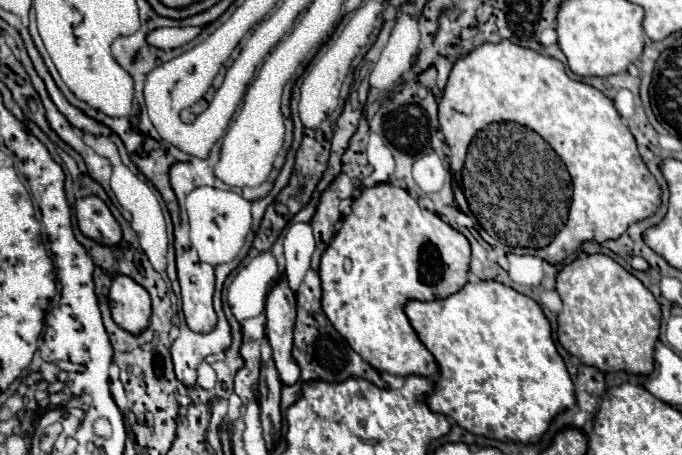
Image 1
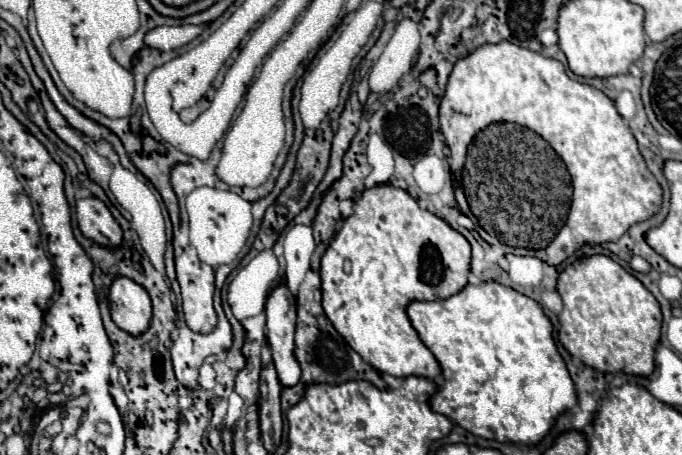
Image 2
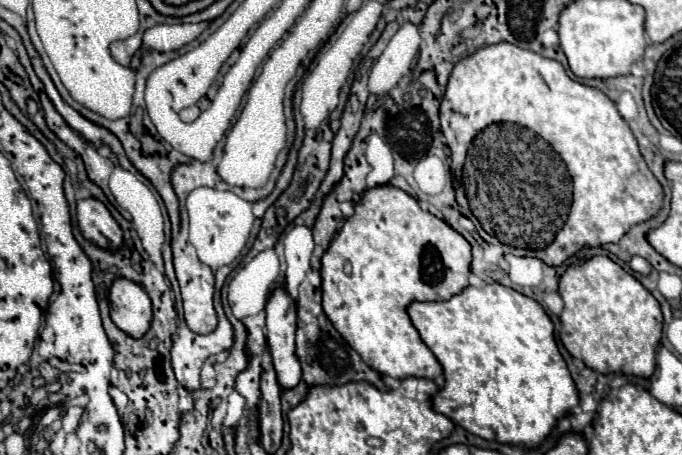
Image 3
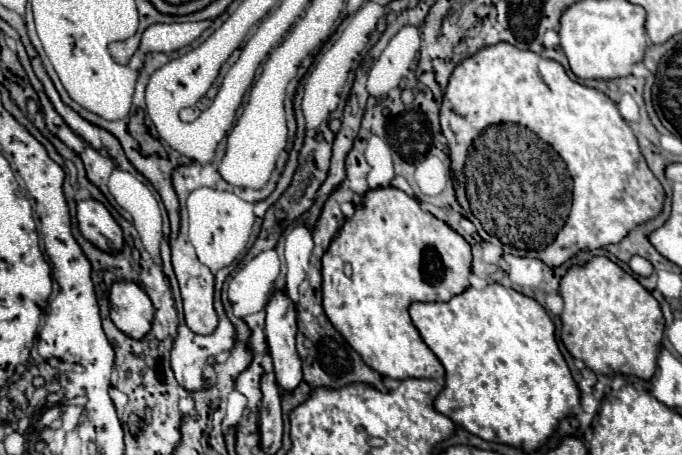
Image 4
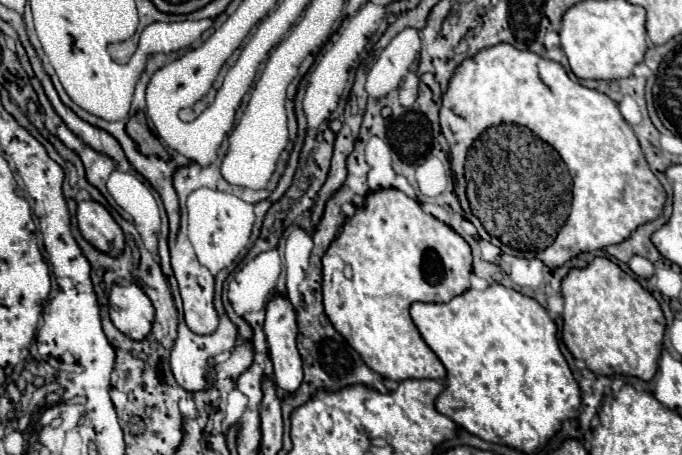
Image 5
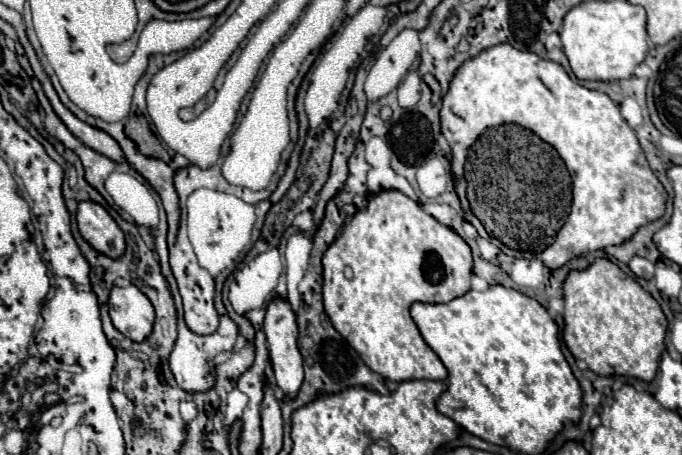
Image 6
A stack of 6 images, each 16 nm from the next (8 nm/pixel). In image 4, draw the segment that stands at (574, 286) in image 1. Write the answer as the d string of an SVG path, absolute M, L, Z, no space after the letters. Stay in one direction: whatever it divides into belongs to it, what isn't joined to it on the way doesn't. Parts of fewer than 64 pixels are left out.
M596 256L586 266L574 266L560 282L560 294L564 298L562 332L560 338L568 352L582 360L596 374L624 374L650 380L656 372L656 352L662 348L664 316L656 298L630 274L606 256Z

